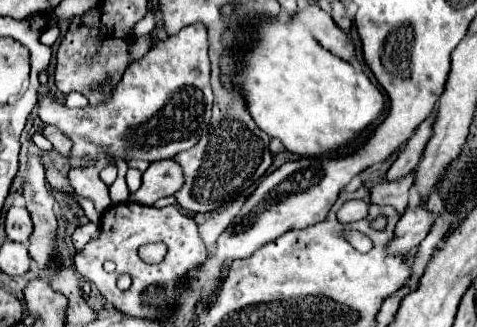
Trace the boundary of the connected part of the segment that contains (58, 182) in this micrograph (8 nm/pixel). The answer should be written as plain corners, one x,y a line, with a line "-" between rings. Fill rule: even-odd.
44,154
44,156
42,156
42,164
46,166
46,180
48,180
48,184
50,184
54,190
66,192
66,194
70,194
70,196
74,196
74,198
76,198
76,192
72,192
68,178
66,178
66,176
62,176
62,174
54,168
54,164
52,164
52,160
48,158
48,154

